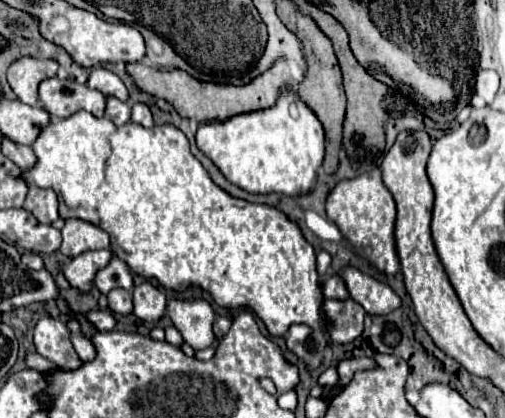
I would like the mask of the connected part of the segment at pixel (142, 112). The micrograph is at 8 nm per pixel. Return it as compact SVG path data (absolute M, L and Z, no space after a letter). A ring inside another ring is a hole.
M134 104L130 120L136 122L136 124L142 124L144 128L152 128L154 126L154 118L152 118L150 108L146 104Z

